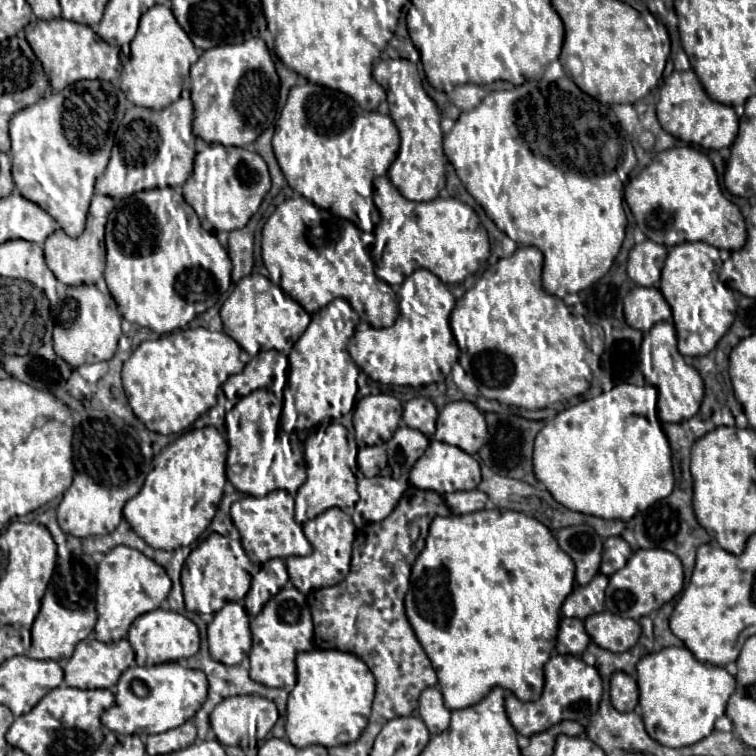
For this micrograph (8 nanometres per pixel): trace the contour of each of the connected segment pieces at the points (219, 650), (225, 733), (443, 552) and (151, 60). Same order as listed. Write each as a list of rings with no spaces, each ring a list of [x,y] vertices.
[[[240,603],[224,605],[208,625],[208,645],[214,661],[224,665],[242,663],[252,649],[248,613]]]
[[[236,695],[226,697],[210,715],[210,725],[223,746],[239,746],[242,748],[256,748],[259,741],[264,741],[266,735],[272,731],[274,723],[279,719],[277,706],[260,697],[260,695]]]
[[[492,509],[492,511],[476,511],[468,515],[448,515],[448,517],[436,517],[430,525],[430,535],[426,537],[426,547],[418,555],[416,563],[412,565],[412,577],[410,577],[410,589],[406,593],[406,617],[426,651],[428,659],[432,661],[432,667],[436,669],[438,683],[442,687],[444,705],[454,709],[464,709],[468,705],[474,705],[476,701],[484,699],[492,687],[510,689],[520,701],[534,701],[540,697],[544,687],[544,663],[550,659],[552,649],[556,647],[556,635],[558,635],[558,621],[560,621],[560,607],[564,599],[574,589],[574,565],[572,559],[556,545],[554,533],[534,517],[528,517],[520,511],[508,511],[508,509]]]
[[[154,5],[140,17],[138,33],[132,41],[130,53],[130,67],[134,71],[132,79],[126,79],[124,93],[128,101],[148,109],[164,109],[172,105],[181,96],[184,81],[189,78],[192,63],[198,60],[198,51],[194,43],[178,25],[174,13],[166,5]]]

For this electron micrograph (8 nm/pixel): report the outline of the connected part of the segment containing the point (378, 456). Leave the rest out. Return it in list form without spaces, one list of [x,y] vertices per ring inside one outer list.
[[[384,445],[364,447],[358,451],[358,467],[364,477],[376,477],[386,467],[386,449]]]

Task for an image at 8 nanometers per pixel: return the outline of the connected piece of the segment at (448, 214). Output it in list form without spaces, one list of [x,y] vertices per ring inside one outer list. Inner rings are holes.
[[[374,179],[374,203],[380,212],[380,222],[374,228],[376,241],[384,241],[384,215],[386,215],[386,241],[388,249],[396,253],[396,259],[384,261],[376,267],[376,275],[390,285],[400,285],[416,267],[424,267],[444,283],[462,283],[468,275],[476,273],[490,255],[488,233],[482,227],[472,207],[458,199],[432,199],[428,203],[414,203],[400,195],[390,179]],[[404,257],[404,261],[400,259]]]

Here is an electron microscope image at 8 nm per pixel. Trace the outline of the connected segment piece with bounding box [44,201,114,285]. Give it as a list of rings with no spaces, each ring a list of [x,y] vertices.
[[[92,201],[88,209],[86,229],[80,237],[72,239],[64,231],[54,231],[44,243],[46,265],[54,273],[54,277],[66,285],[92,285],[104,273],[104,225],[108,219],[110,209],[114,207],[112,201]]]

